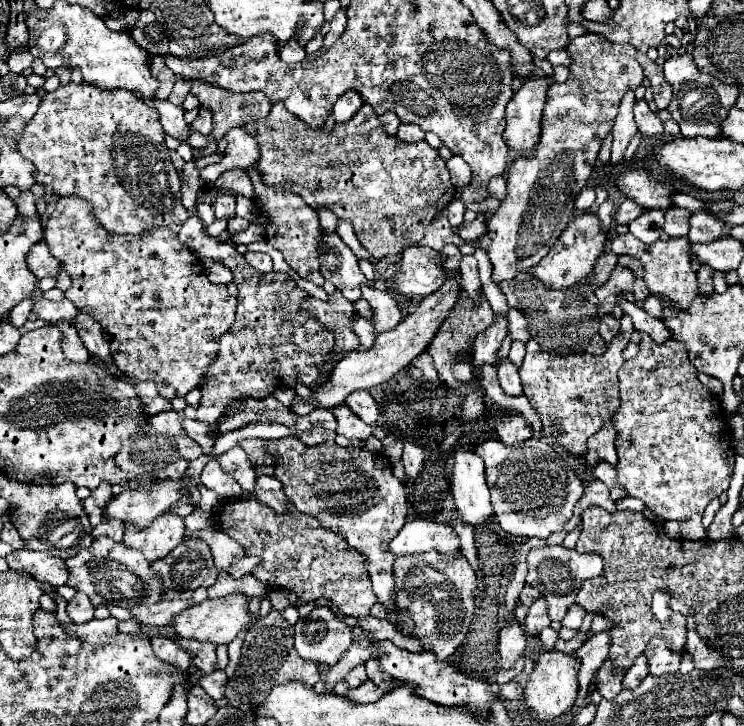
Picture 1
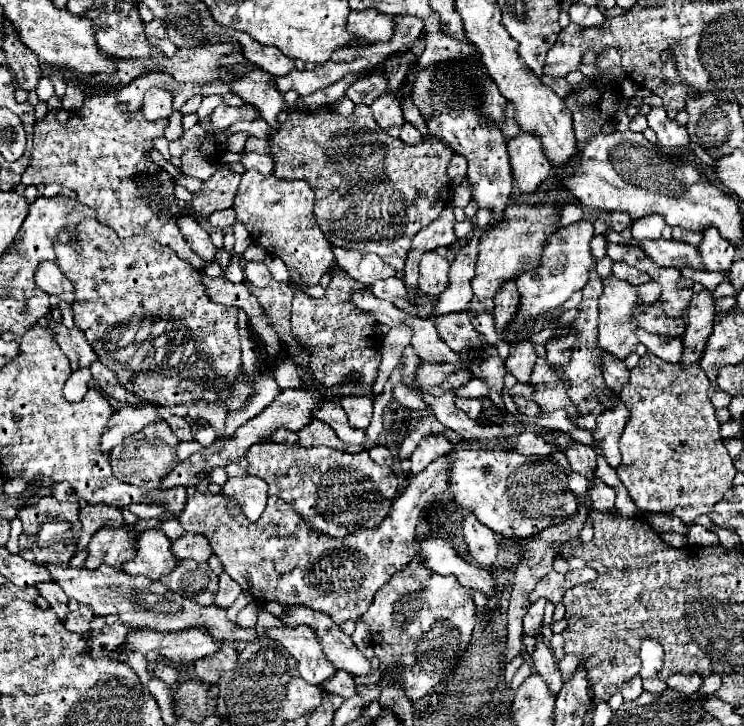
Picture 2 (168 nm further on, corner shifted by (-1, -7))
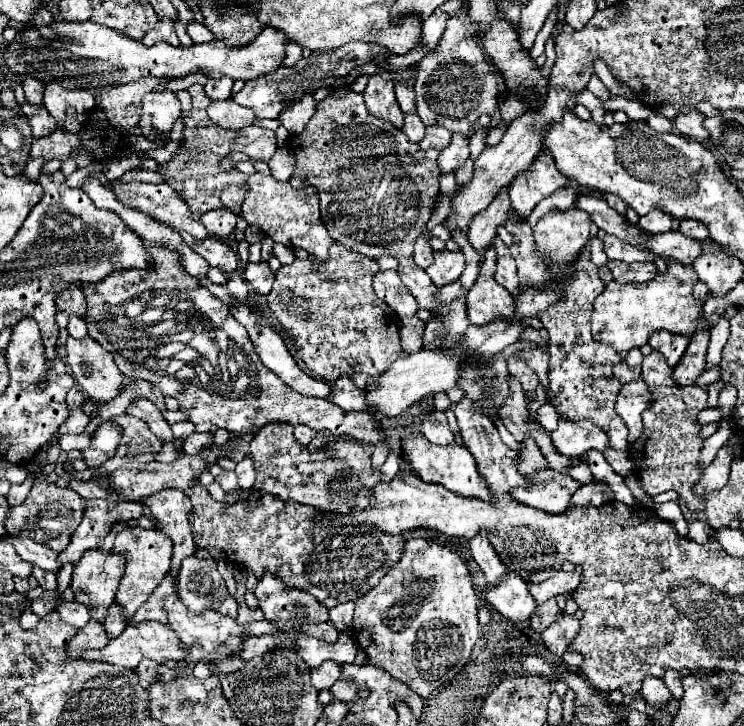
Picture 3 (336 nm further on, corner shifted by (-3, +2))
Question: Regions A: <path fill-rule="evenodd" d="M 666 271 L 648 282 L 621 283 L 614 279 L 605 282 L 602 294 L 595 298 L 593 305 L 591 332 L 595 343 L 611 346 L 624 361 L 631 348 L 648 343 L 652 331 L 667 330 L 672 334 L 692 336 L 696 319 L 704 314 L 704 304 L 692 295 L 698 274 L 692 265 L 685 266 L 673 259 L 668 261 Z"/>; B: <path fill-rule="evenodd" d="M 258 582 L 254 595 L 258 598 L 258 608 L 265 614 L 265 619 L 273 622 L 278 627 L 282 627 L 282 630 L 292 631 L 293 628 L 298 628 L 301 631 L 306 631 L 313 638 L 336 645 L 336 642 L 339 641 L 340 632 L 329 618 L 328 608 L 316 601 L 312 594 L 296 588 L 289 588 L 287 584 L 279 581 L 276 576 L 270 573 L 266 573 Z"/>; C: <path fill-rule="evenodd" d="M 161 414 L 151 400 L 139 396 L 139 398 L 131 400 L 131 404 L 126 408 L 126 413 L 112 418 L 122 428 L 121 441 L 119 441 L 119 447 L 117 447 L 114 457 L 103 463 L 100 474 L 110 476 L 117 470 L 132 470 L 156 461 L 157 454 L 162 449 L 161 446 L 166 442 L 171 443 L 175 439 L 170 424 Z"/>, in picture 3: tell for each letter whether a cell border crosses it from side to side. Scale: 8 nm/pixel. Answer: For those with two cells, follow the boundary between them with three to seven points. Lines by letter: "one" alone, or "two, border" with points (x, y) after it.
A: one
B: one
C: two, border (125, 413), (142, 419), (150, 431), (164, 442)

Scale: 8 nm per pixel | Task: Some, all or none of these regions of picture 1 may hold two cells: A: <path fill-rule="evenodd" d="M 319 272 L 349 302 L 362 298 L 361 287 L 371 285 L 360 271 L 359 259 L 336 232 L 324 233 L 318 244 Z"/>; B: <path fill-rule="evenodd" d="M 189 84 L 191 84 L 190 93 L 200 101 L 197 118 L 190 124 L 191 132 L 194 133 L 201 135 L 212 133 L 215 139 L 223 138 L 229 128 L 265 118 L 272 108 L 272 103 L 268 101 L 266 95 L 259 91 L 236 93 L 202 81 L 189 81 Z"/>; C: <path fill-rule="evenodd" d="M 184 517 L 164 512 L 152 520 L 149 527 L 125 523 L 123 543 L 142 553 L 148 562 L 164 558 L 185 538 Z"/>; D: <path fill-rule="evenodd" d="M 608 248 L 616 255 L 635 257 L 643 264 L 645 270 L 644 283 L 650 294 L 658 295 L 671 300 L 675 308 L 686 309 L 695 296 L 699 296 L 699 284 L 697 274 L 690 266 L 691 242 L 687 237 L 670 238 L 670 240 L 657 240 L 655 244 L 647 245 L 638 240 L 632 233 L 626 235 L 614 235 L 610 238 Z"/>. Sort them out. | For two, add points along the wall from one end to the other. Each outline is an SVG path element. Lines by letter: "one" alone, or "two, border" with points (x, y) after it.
A: one
B: two, border (200, 105), (204, 105), (211, 112), (211, 132)
C: one
D: one

